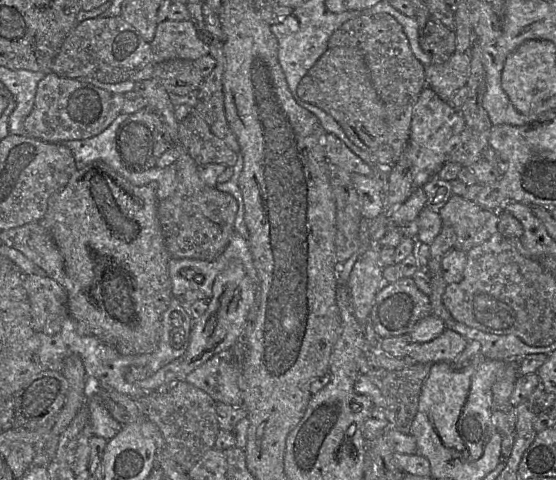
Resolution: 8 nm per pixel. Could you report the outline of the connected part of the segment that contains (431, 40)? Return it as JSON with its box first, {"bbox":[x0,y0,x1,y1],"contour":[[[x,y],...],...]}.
{"bbox":[420,17,456,64],"contour":[[[431,17],[420,33],[420,44],[432,64],[448,61],[456,51],[455,33]]]}

